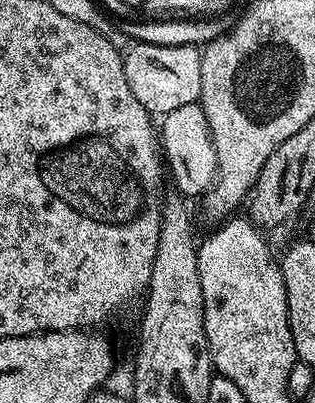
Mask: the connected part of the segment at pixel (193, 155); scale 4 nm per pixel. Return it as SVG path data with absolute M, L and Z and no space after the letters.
M199 103L181 105L181 109L173 109L173 113L162 116L161 154L170 178L171 175L175 178L174 186L180 195L202 197L207 194L208 189L215 181L217 153L211 140L211 130L207 124L207 118Z

